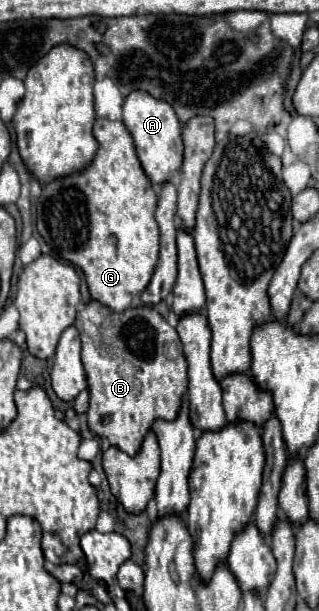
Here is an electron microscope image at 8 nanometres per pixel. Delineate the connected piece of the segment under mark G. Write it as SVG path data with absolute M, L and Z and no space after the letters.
M97 118L93 136L99 142L99 150L93 162L79 174L59 178L43 186L41 198L37 202L37 230L59 258L71 262L73 266L79 266L85 272L93 300L113 312L123 312L147 288L157 264L159 228L153 218L157 194L139 164L133 138L123 122Z

